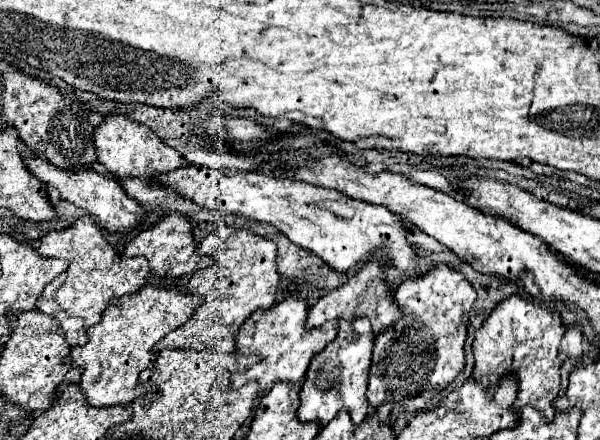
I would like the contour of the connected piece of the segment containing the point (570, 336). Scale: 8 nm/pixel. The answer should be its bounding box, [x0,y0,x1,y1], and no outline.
[561,330,581,358]

